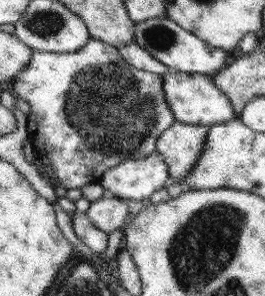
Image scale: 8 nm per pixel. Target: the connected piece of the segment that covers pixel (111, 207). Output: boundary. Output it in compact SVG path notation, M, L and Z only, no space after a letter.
M105 195L93 202L86 211L89 220L103 232L113 232L129 220L127 201L119 197Z

